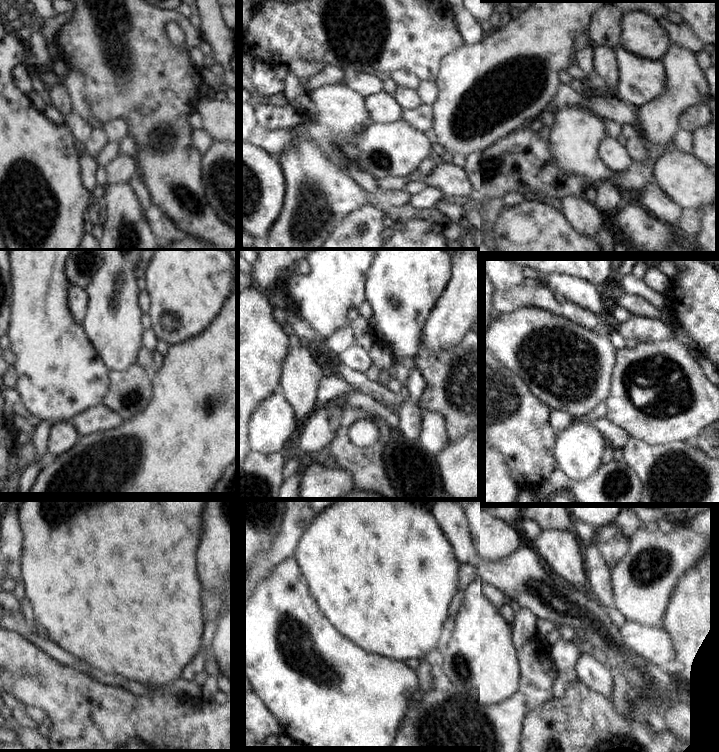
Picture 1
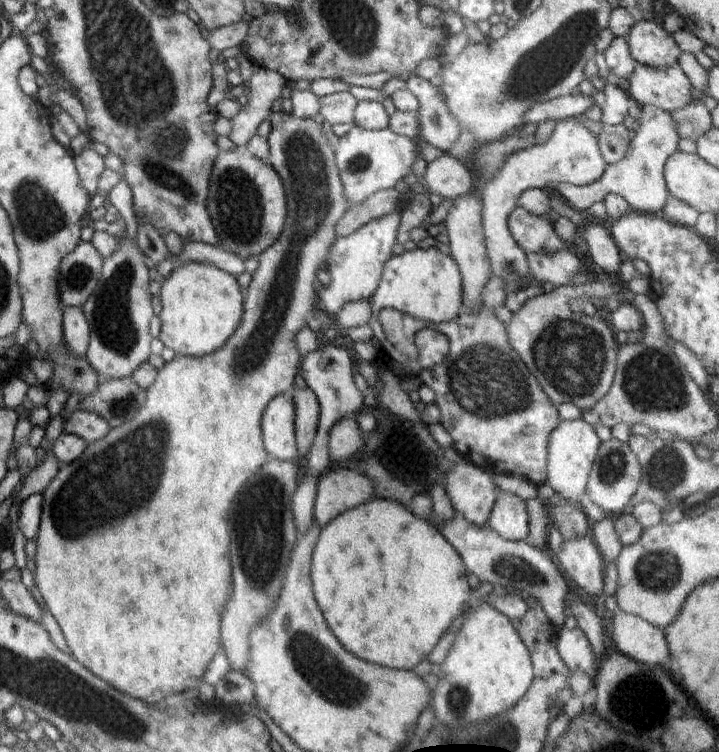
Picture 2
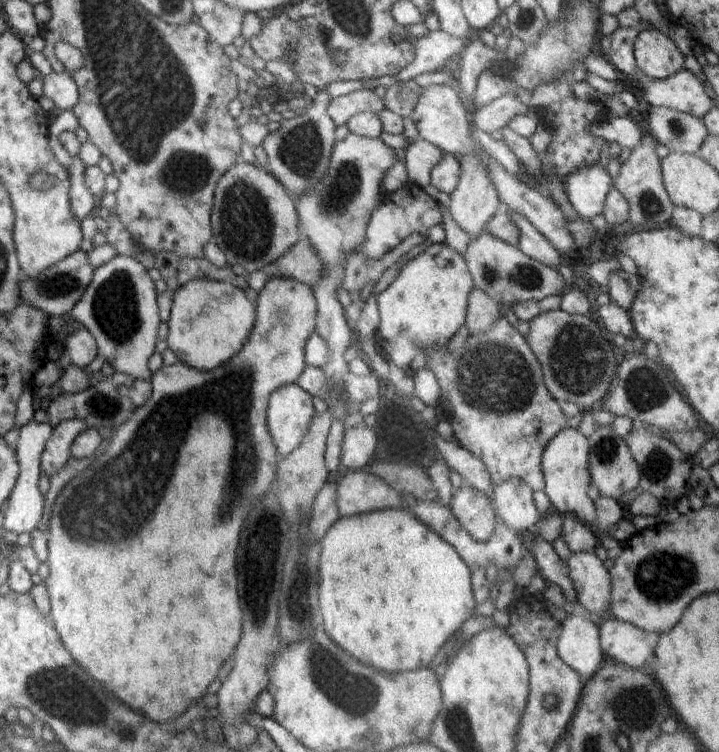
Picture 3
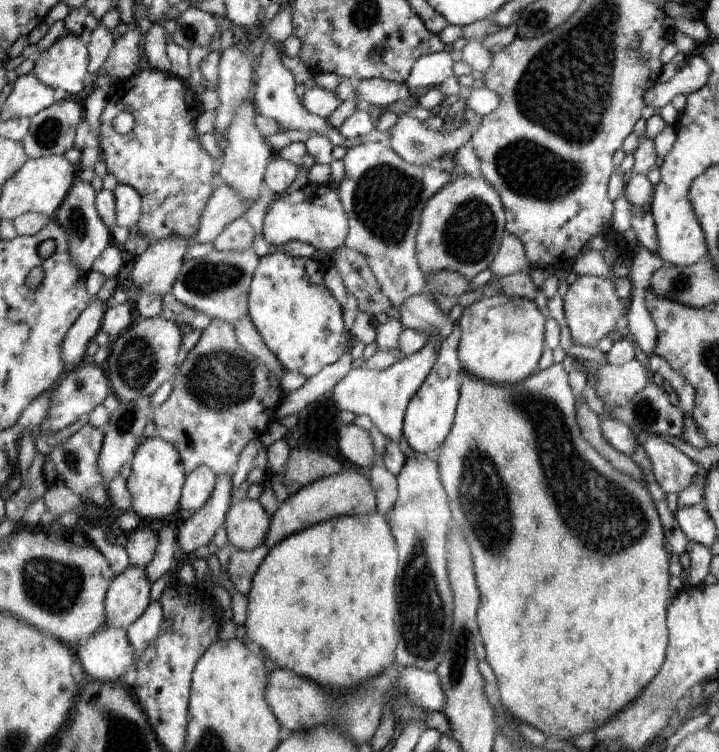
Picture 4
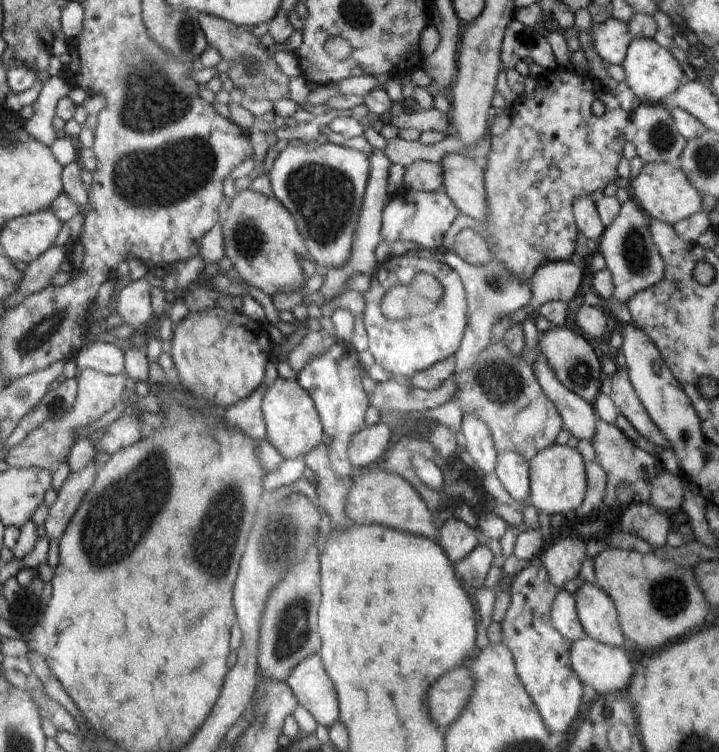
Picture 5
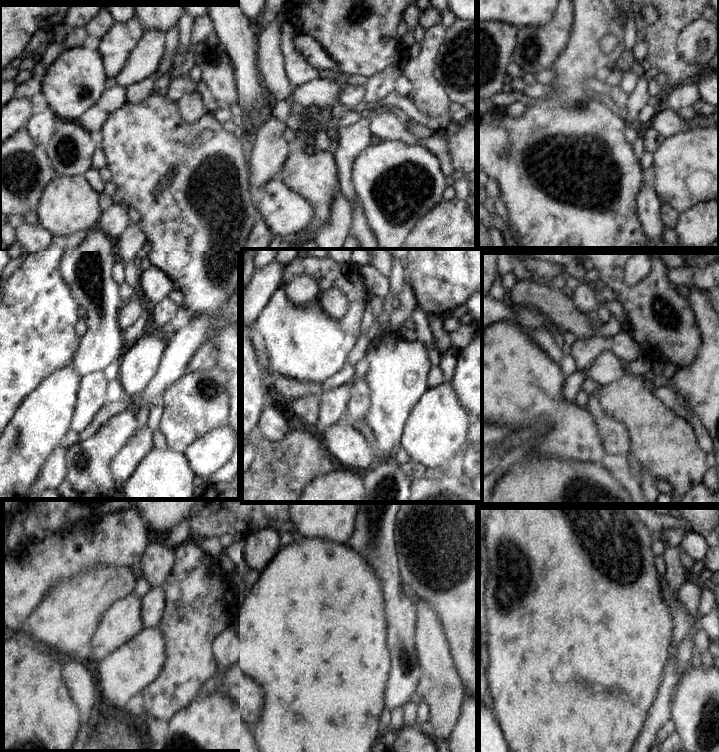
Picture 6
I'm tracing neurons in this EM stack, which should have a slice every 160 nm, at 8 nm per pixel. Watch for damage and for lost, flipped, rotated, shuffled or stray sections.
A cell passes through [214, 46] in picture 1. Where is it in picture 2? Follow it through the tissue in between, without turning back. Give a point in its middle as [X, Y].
[132, 558]

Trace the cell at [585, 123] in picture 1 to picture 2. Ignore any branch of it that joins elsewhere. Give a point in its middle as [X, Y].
[572, 155]

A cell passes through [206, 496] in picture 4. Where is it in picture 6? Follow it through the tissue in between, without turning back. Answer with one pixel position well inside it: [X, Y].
[205, 454]

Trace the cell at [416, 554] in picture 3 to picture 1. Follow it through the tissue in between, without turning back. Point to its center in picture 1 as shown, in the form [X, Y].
[382, 572]

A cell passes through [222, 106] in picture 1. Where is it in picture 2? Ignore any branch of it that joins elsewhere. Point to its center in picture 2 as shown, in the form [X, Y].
[267, 86]

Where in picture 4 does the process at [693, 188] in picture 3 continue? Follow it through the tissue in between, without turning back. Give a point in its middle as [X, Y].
[39, 185]

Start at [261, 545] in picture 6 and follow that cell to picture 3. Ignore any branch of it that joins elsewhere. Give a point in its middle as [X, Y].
[473, 510]

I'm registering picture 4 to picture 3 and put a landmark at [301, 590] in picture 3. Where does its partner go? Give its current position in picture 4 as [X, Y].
[417, 590]

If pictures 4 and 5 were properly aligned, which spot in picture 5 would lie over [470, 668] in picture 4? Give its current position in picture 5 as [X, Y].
[248, 668]

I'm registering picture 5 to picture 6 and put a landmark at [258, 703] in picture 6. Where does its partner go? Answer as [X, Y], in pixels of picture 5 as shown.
[455, 700]

